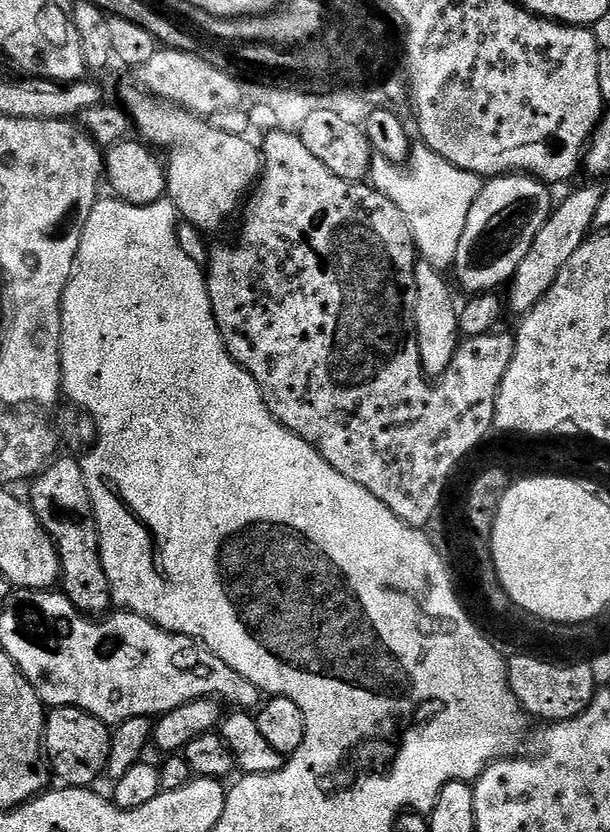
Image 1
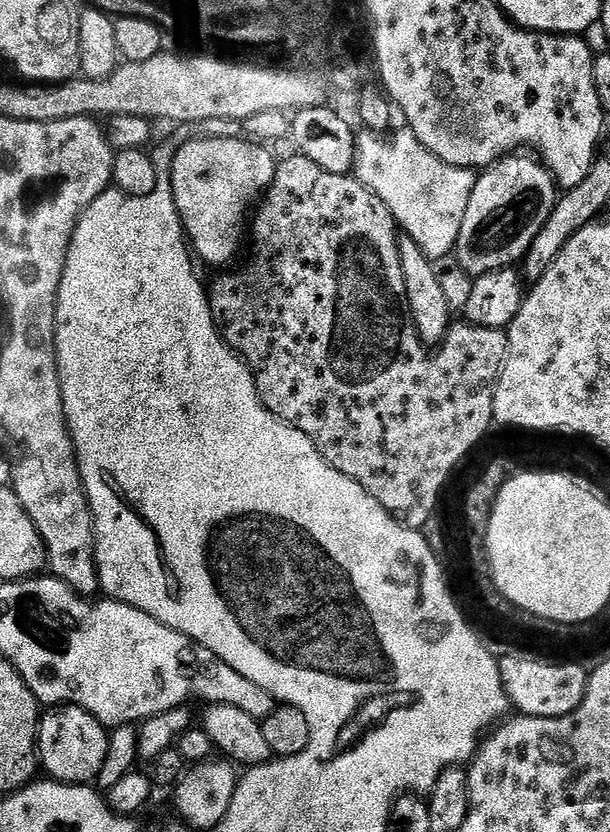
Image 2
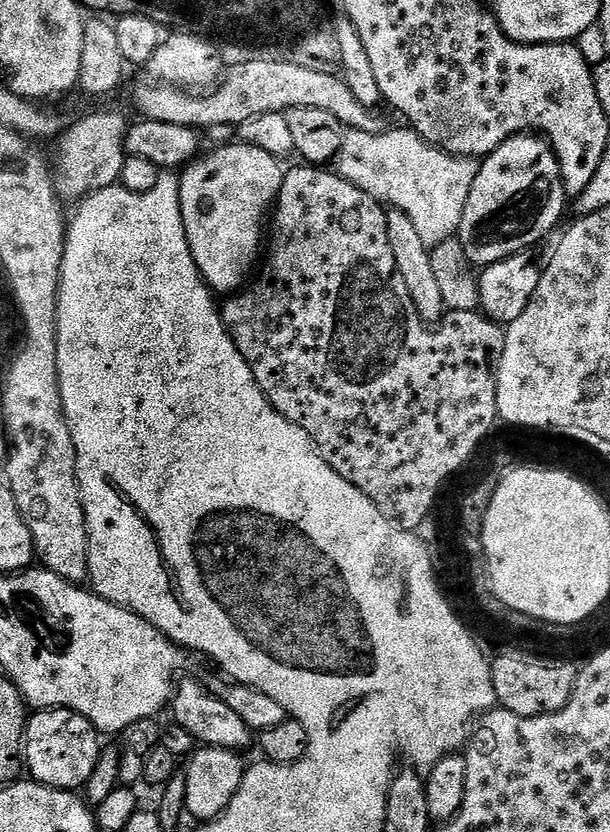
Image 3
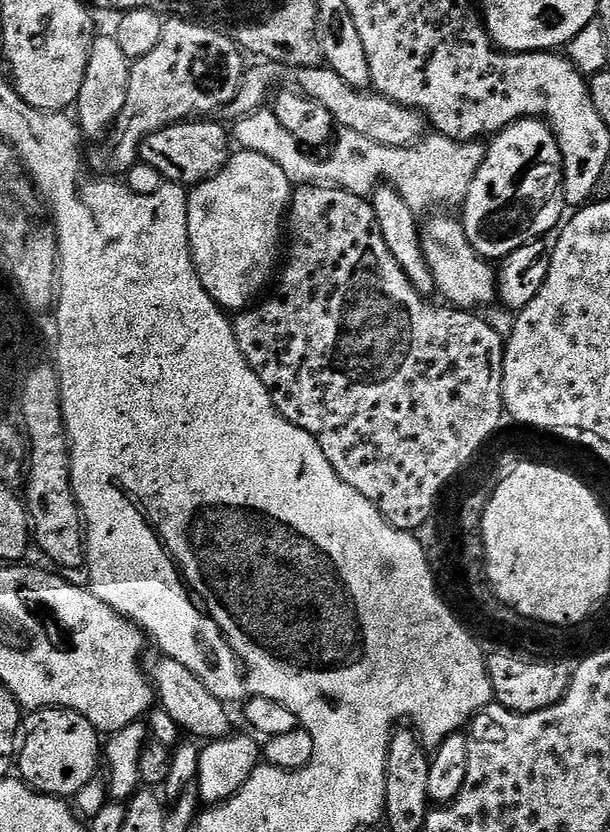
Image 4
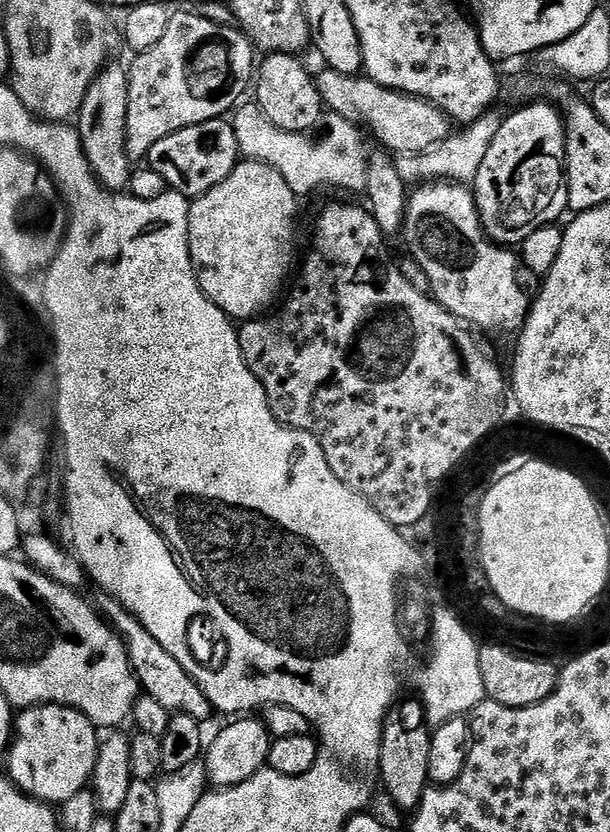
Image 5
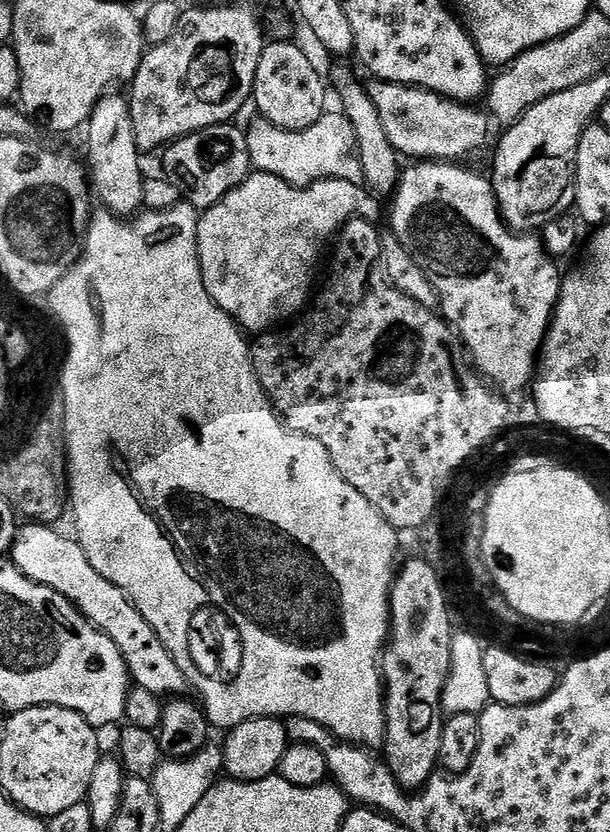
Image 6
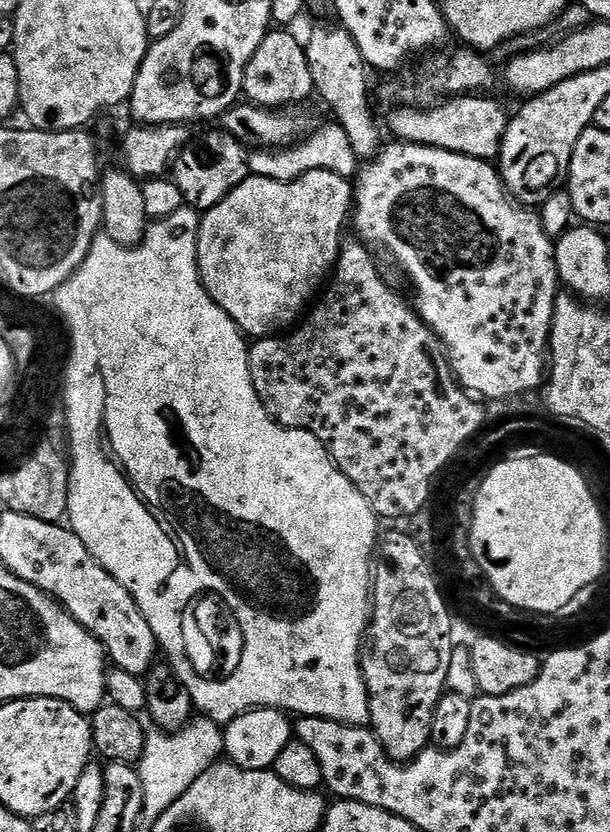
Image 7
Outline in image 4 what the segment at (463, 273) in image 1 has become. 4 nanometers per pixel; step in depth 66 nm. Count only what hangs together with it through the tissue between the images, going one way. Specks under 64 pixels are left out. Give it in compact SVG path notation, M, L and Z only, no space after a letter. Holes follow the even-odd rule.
M539 118L519 120L503 132L497 132L487 149L488 156L482 162L478 174L474 174L474 182L470 182L470 190L464 199L462 223L466 238L470 238L470 246L474 246L474 250L478 250L478 254L485 260L500 262L528 243L543 241L547 232L565 219L564 159L556 136Z

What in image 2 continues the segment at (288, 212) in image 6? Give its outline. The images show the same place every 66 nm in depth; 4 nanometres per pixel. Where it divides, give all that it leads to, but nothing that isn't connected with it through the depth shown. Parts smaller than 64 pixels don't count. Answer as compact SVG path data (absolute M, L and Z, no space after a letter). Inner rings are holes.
M193 138L189 144L184 144L177 150L170 173L172 193L187 243L199 259L201 256L206 263L213 264L216 270L231 265L228 263L239 254L240 243L243 240L245 243L246 225L254 205L274 182L277 163L277 157L272 157L262 145L251 144L248 138Z

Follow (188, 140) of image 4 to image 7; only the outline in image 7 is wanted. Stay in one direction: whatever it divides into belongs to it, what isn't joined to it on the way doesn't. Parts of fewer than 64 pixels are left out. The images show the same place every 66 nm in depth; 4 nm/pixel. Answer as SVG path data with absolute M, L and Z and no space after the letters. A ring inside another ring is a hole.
M217 130L193 139L172 161L170 178L182 190L184 203L192 210L207 210L218 206L222 198L250 175L248 171L249 149L229 132Z

